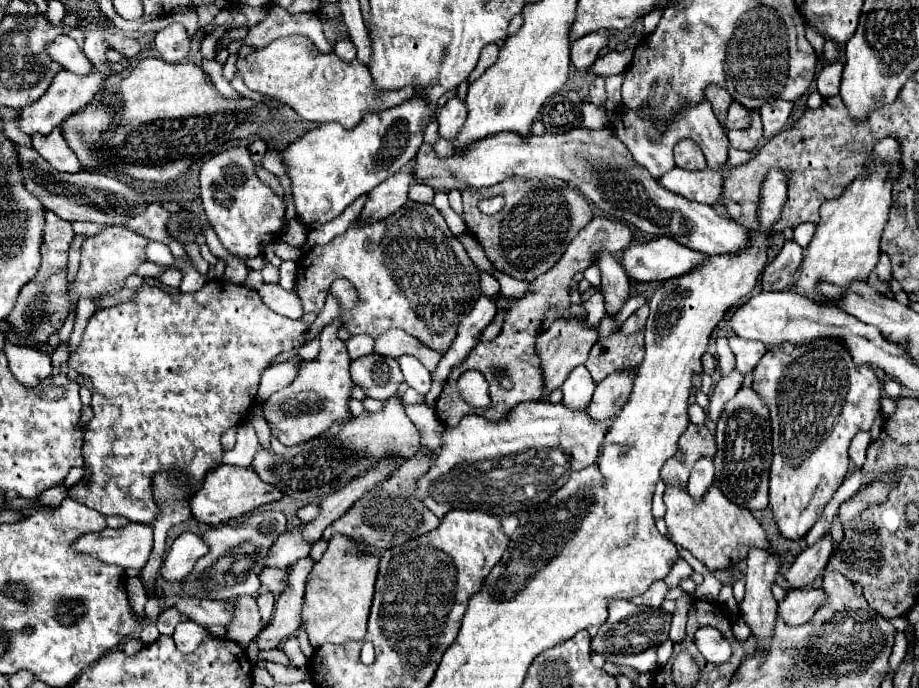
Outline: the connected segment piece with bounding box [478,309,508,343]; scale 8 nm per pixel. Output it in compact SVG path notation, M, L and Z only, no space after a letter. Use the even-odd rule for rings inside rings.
M500 309L498 313L496 313L496 319L482 331L482 335L480 335L480 343L482 341L492 341L498 333L500 333L500 329L502 329L502 323L504 323L504 317L506 317L506 313L508 313L508 309Z

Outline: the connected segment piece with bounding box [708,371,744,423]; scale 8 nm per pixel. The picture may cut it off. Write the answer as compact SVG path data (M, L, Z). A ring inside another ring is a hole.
M734 371L734 373L730 373L728 377L722 377L716 383L716 387L714 387L712 395L710 395L710 407L708 407L708 417L714 423L720 419L720 415L724 411L724 403L728 403L730 397L734 397L736 391L742 387L742 379L744 377L738 371Z

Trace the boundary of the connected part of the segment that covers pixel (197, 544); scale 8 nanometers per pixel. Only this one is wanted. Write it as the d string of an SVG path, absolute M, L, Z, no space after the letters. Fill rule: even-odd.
M182 533L170 547L168 551L168 561L164 559L164 565L160 569L160 573L170 579L170 581L180 581L184 577L190 575L190 571L194 569L194 563L206 555L208 545L202 539L202 535L196 533Z

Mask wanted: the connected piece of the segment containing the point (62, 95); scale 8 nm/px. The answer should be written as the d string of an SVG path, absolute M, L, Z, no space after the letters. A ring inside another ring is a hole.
M96 67L90 71L90 75L74 75L72 71L66 71L66 69L58 71L56 77L52 79L48 91L38 101L20 109L20 129L28 135L34 135L34 133L48 135L54 127L60 127L70 115L74 115L84 105L88 105L92 101L92 97L102 89L102 81L106 81L106 79L108 79L108 75L98 71Z

